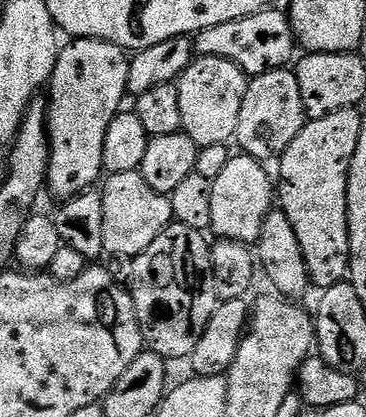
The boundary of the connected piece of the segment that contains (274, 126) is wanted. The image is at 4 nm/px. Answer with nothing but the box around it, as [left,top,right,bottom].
[236,68,307,163]

